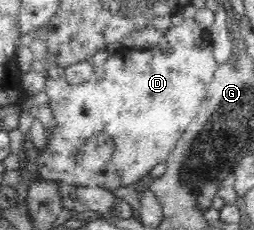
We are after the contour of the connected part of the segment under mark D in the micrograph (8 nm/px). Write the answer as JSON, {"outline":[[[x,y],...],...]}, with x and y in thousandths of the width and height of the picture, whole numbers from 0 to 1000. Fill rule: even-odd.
{"outline":[[[724,83],[697,117],[669,126],[677,165],[598,217],[531,226],[476,209],[437,213],[437,243],[378,296],[374,326],[327,365],[280,370],[256,357],[252,291],[213,270],[185,283],[193,326],[169,387],[189,430],[224,561],[189,596],[189,635],[150,661],[134,739],[177,787],[256,787],[283,804],[398,804],[445,826],[469,809],[531,804],[626,704],[654,704],[665,665],[697,635],[697,613],[776,513],[791,478],[811,374],[850,304],[858,274],[839,257],[835,174],[807,148],[772,83]],[[413,583],[445,622],[429,696],[366,739],[331,683],[335,617],[358,591]]]}

